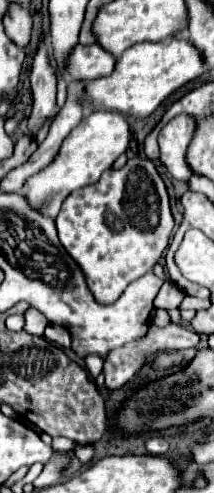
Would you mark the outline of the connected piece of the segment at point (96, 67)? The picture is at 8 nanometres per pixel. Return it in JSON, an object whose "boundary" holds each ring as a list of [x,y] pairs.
{"boundary":[[[77,45],[67,61],[67,73],[71,79],[91,81],[105,77],[115,69],[115,57],[101,45]]]}

